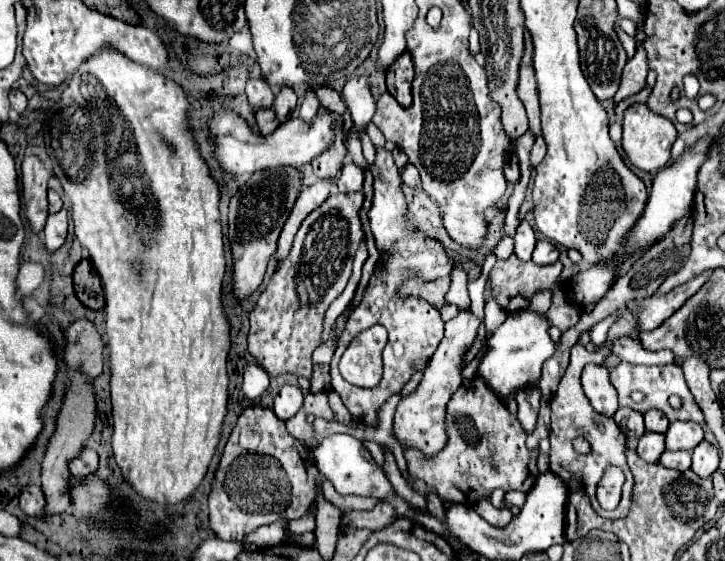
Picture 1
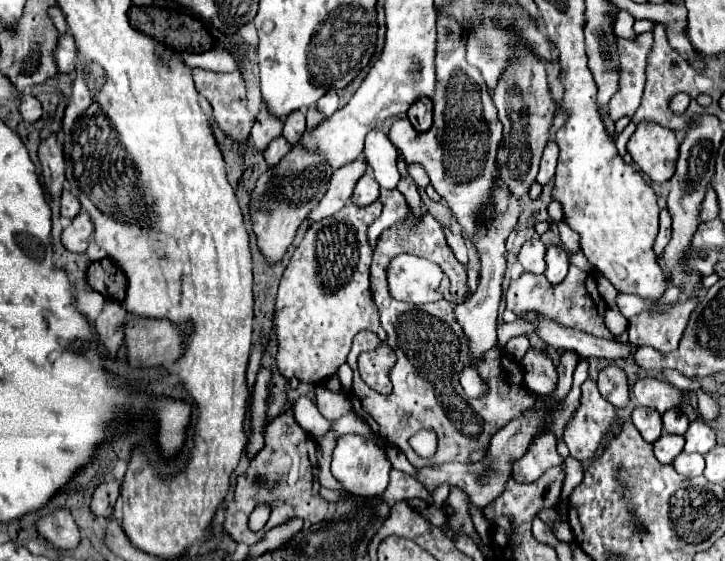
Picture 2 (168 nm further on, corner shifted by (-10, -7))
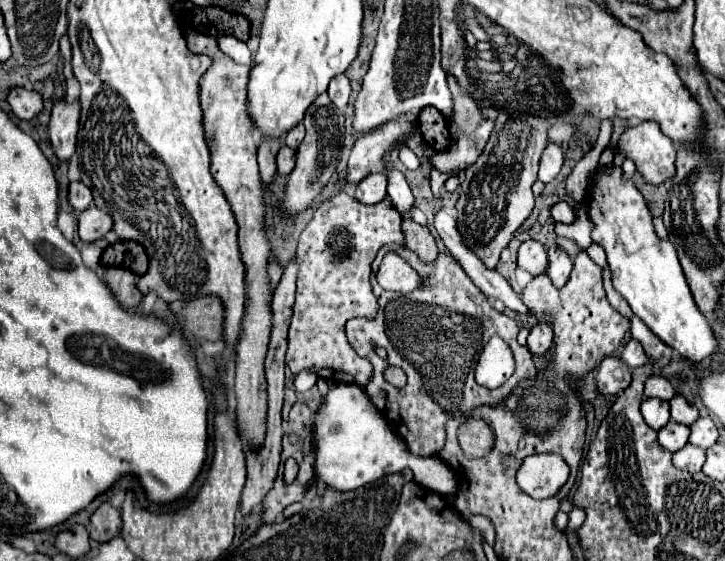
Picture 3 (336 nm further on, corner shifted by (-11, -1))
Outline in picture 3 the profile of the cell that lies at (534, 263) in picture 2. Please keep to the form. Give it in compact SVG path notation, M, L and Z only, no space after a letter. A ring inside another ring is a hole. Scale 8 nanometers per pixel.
M529 239L519 247L519 261L517 261L523 269L527 269L531 275L539 275L545 273L547 269L547 251L543 247L543 243Z

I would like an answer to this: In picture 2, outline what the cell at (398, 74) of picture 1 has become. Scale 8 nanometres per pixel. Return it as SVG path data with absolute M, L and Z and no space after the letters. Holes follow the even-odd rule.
M420 99L414 107L410 107L408 119L416 131L420 131L420 133L428 131L432 127L432 101Z

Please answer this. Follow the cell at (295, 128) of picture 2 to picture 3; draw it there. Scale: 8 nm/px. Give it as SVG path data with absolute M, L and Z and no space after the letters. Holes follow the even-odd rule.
M299 123L299 125L295 125L295 129L287 131L287 135L283 137L283 141L285 141L285 145L297 149L299 143L303 141L303 137L305 137L305 129L303 129L303 123Z

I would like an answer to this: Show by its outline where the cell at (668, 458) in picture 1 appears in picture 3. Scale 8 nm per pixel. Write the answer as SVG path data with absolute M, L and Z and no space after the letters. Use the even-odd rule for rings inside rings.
M687 443L683 449L673 453L673 465L677 469L683 469L689 473L699 473L703 463L705 463L705 451L691 443Z

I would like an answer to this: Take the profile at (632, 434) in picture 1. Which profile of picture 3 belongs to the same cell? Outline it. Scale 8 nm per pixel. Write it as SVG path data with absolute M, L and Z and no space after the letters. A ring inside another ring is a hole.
M643 399L641 415L651 429L659 431L669 421L669 403L661 399Z

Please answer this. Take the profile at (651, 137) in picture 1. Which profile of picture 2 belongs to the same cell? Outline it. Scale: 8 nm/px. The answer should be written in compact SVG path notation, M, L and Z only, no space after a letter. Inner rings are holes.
M642 121L628 141L628 153L654 183L664 183L676 171L678 139L674 131Z

